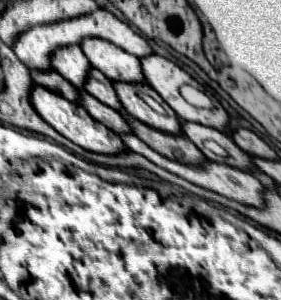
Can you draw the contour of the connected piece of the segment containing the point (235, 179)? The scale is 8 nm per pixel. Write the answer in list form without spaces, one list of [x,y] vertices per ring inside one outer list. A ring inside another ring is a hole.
[[[119,133],[119,135],[121,135],[121,139],[125,139],[125,147],[129,147],[129,151],[135,151],[135,153],[147,157],[147,159],[153,161],[155,165],[159,165],[159,167],[163,167],[163,169],[167,169],[167,171],[171,171],[171,173],[175,173],[175,175],[179,175],[179,177],[183,177],[183,179],[199,185],[199,187],[205,187],[205,189],[209,189],[209,191],[215,191],[215,193],[225,195],[225,197],[229,197],[229,199],[235,199],[235,201],[239,201],[239,203],[261,207],[261,189],[263,189],[263,185],[261,185],[255,177],[251,177],[249,173],[245,173],[245,171],[241,171],[241,169],[237,169],[237,167],[229,167],[229,165],[215,163],[215,161],[205,161],[205,163],[201,163],[201,165],[197,165],[197,167],[185,167],[185,163],[177,163],[177,161],[173,161],[173,159],[167,159],[167,157],[159,155],[157,151],[153,151],[151,147],[147,147],[143,141],[139,141],[135,135],[129,135],[129,133]]]

